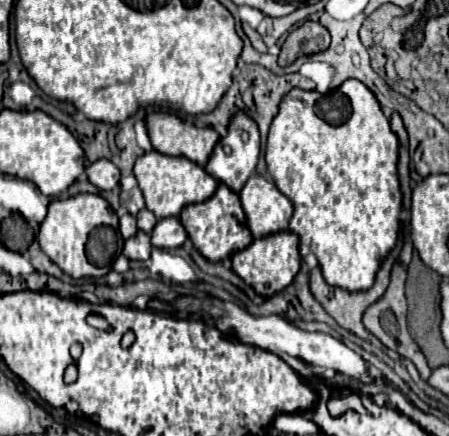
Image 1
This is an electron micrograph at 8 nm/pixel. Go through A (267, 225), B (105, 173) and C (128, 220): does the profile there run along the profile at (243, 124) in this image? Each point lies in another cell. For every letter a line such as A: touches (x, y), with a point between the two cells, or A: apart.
A: touches (246, 181)
B: apart
C: apart

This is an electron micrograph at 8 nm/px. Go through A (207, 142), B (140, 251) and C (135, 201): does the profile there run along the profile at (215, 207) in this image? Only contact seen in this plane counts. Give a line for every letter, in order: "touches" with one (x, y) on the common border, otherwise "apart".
A: apart
B: apart
C: apart

